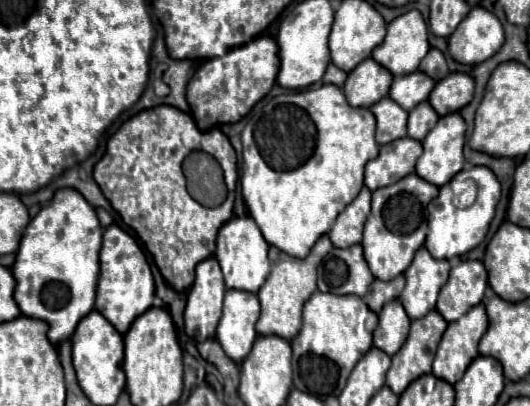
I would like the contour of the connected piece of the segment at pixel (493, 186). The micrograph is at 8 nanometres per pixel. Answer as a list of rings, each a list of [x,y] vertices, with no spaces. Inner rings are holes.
[[[468,167],[468,169],[460,171],[454,179],[458,179],[458,181],[474,179],[478,185],[478,197],[476,197],[474,205],[470,205],[466,209],[458,209],[452,205],[450,185],[444,185],[444,187],[440,187],[440,195],[428,203],[426,207],[428,234],[424,247],[430,251],[430,255],[434,255],[434,259],[460,257],[460,255],[466,255],[468,251],[472,251],[474,247],[478,247],[488,233],[496,205],[500,201],[500,183],[488,167]]]

